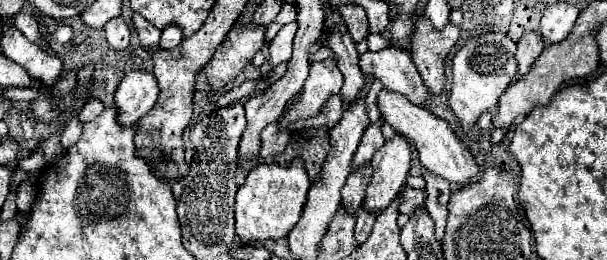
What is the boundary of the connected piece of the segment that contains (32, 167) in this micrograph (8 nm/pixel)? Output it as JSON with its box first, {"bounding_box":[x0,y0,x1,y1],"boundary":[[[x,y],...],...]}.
{"bounding_box":[19,150,47,172],"boundary":[[[33,150],[29,156],[25,156],[25,158],[19,160],[19,168],[29,170],[29,172],[37,172],[37,170],[41,170],[45,164],[47,164],[47,162],[45,162],[45,154],[43,154],[41,150]]]}

